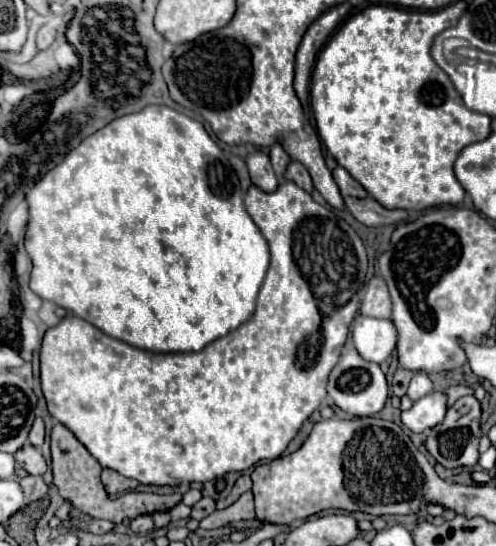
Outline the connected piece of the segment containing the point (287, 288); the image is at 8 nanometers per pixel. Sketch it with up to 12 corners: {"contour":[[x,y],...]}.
{"contour":[[292,181],[244,205],[254,315],[152,353],[66,315],[48,413],[176,487],[280,457],[326,399],[368,271]]}

